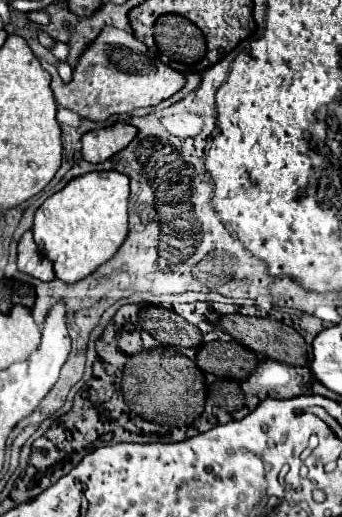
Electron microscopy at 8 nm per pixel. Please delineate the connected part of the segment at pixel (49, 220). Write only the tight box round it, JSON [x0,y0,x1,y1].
[17,171,129,283]

